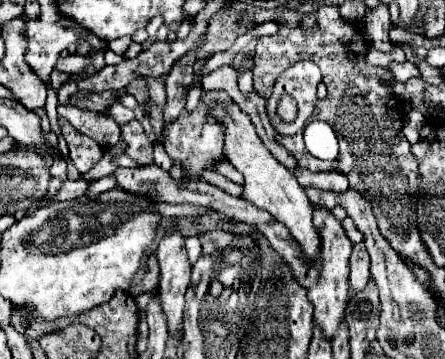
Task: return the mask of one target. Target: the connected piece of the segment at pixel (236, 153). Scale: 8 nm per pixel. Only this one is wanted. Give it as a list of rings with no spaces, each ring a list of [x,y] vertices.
[[[208,102],[208,118],[220,122],[224,126],[224,156],[226,160],[244,176],[244,192],[242,198],[250,204],[254,204],[260,210],[270,212],[278,222],[286,224],[292,232],[292,236],[302,244],[302,252],[308,260],[314,260],[318,256],[318,232],[312,228],[312,202],[308,200],[304,188],[298,184],[298,180],[282,166],[270,150],[262,144],[258,138],[254,124],[250,122],[250,116],[240,110],[236,102],[220,104],[220,102]]]

